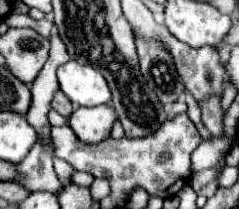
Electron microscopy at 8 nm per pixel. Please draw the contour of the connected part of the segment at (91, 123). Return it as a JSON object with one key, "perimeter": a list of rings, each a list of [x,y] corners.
{"perimeter":[[[100,104],[92,108],[80,106],[72,112],[68,124],[82,142],[98,144],[110,136],[114,118],[116,114],[108,104]]]}

